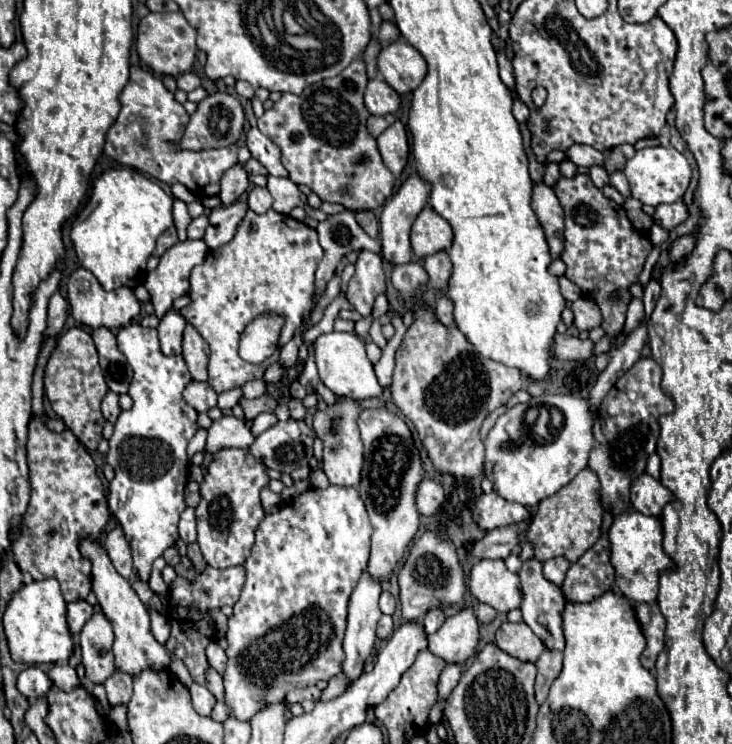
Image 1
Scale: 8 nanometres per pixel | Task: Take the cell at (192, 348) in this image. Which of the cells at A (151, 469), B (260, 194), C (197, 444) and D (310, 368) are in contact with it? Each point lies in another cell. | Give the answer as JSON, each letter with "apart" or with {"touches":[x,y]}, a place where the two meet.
{"A":{"touches":[186,366]},"B":"apart","C":"apart","D":"apart"}

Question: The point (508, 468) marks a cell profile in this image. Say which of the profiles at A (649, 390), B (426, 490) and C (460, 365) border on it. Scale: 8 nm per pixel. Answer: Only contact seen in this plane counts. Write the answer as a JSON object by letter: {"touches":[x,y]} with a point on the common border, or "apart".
{"A":{"touches":[594,439]},"B":"apart","C":{"touches":[484,458]}}

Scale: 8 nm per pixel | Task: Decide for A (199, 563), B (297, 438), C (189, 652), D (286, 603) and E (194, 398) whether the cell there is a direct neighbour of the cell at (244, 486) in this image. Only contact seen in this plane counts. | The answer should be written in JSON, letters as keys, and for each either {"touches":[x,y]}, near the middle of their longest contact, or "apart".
{"A":{"touches":[202,553]},"B":{"touches":[257,459]},"C":{"touches":[225,567]},"D":{"touches":[254,539]},"E":"apart"}

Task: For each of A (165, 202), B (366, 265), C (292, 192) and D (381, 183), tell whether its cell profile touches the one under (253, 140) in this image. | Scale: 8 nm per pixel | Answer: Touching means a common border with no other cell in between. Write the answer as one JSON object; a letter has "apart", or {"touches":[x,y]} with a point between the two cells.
{"A":"apart","B":"apart","C":{"touches":[278,176]},"D":{"touches":[278,147]}}

